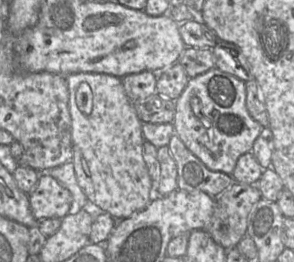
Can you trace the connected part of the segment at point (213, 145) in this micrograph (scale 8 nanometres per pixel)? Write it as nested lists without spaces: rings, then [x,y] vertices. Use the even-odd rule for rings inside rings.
[[[216,67],[190,78],[176,99],[172,122],[175,134],[212,171],[231,176],[240,156],[251,152],[263,126],[250,115],[246,105],[245,81]]]

